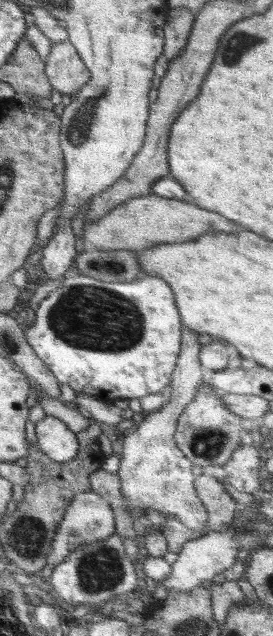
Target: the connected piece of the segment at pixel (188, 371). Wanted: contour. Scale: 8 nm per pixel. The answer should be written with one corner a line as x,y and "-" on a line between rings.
183,327
183,350
180,351
179,364
176,364
172,375
172,394
164,407
159,411
149,413
136,426
125,433
123,440
123,454
121,455
118,476
120,477
120,490
126,504
128,514
142,516
146,508
159,510
166,517
170,514
180,520
182,526
188,529
199,530
206,520
206,507
199,493
196,492
195,478
197,470
191,460
180,450
176,444
175,431
178,427
180,415
188,403
194,399
198,385
202,383
202,369
200,364
200,350
203,345
198,341
197,332

